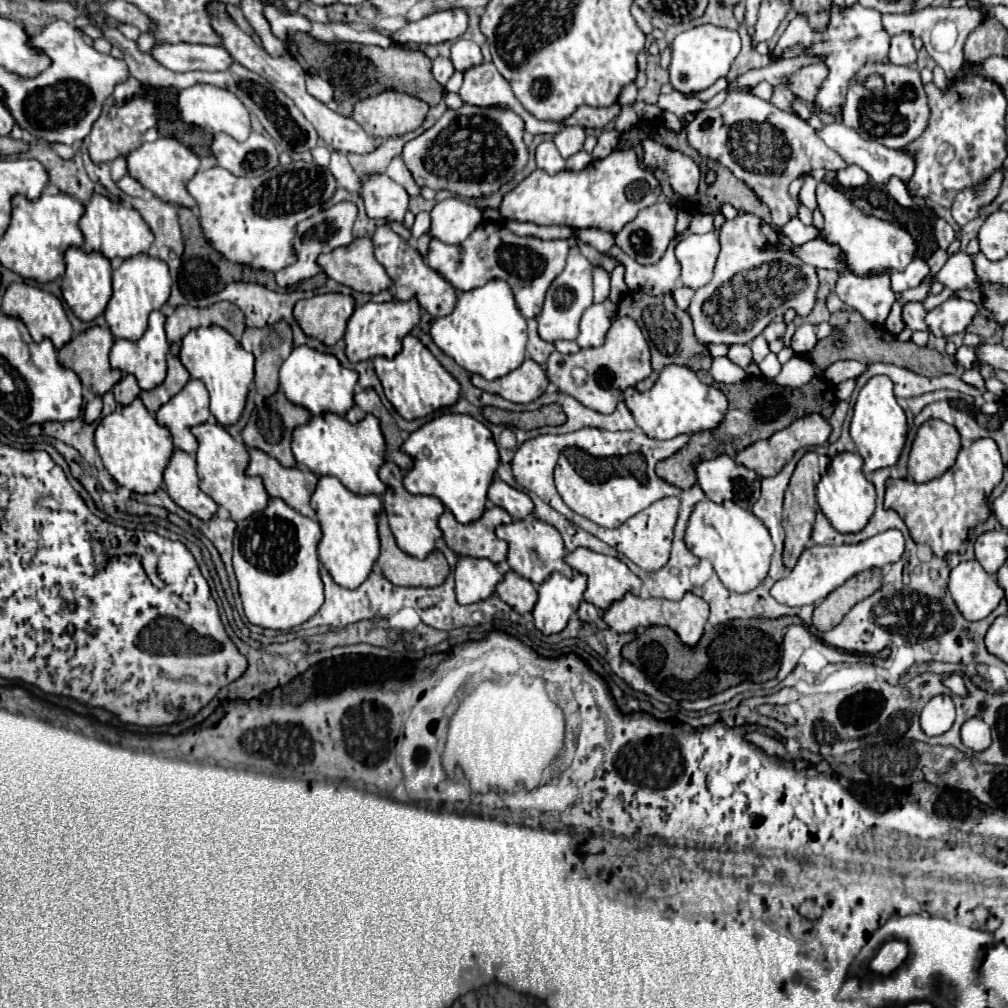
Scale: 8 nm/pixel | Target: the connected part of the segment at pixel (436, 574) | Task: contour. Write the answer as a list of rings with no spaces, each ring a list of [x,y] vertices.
[[[382,512],[378,520],[380,532],[380,558],[378,566],[384,576],[396,586],[440,586],[450,574],[450,566],[440,550],[434,550],[428,558],[418,560],[414,556],[404,554],[388,528],[388,518]]]

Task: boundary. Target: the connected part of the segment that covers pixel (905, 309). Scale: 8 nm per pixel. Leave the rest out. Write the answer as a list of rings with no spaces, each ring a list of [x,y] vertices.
[[[908,302],[902,306],[902,322],[910,330],[928,330],[928,326],[924,324],[924,316],[926,310],[922,308],[920,302]]]

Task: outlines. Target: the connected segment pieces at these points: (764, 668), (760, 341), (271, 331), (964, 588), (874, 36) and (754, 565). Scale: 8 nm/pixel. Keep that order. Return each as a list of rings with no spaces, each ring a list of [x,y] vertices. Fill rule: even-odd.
[[[780,616],[774,620],[732,620],[706,630],[694,648],[680,644],[680,638],[670,628],[650,626],[636,640],[622,648],[622,656],[640,668],[658,690],[676,702],[698,700],[724,692],[742,682],[764,684],[776,678],[780,670],[782,632],[790,624],[802,624],[802,620],[798,616]]]
[[[756,336],[752,342],[750,342],[750,348],[752,348],[752,354],[754,354],[754,362],[760,362],[766,354],[768,354],[768,342],[764,340],[764,336]]]
[[[276,322],[268,328],[246,328],[242,334],[242,346],[256,358],[254,386],[264,398],[274,396],[278,390],[280,364],[292,352],[292,332],[284,322]]]
[[[978,560],[960,562],[950,572],[948,590],[960,614],[970,622],[984,620],[1004,598],[1004,590],[994,576],[984,572]]]
[[[856,2],[854,6],[836,6],[832,4],[828,10],[828,24],[826,30],[814,30],[810,26],[810,20],[806,14],[798,14],[794,20],[790,20],[788,28],[784,30],[784,34],[780,36],[776,48],[770,52],[770,60],[776,62],[780,60],[782,52],[792,48],[792,46],[802,46],[804,48],[804,56],[822,56],[824,64],[828,66],[828,76],[822,82],[814,104],[826,112],[826,114],[840,114],[844,100],[846,100],[846,90],[850,86],[850,80],[862,70],[862,66],[866,66],[868,62],[878,62],[878,64],[888,64],[888,48],[890,48],[890,36],[882,26],[882,14],[872,10],[872,8],[864,8],[860,2]]]
[[[712,500],[698,502],[688,518],[684,542],[694,556],[710,560],[720,582],[732,592],[748,592],[760,586],[768,574],[770,556],[774,550],[762,520],[730,500],[722,504]]]

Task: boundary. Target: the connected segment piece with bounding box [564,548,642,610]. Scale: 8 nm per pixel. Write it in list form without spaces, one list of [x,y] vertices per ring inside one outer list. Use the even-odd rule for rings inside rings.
[[[576,548],[574,552],[566,554],[564,560],[572,570],[576,570],[588,578],[588,588],[584,592],[584,600],[594,604],[600,610],[608,610],[616,600],[622,600],[628,592],[640,592],[640,588],[642,588],[642,580],[636,574],[632,574],[628,570],[628,566],[624,562],[620,562],[618,558],[604,556],[594,550],[588,550],[588,548]]]

